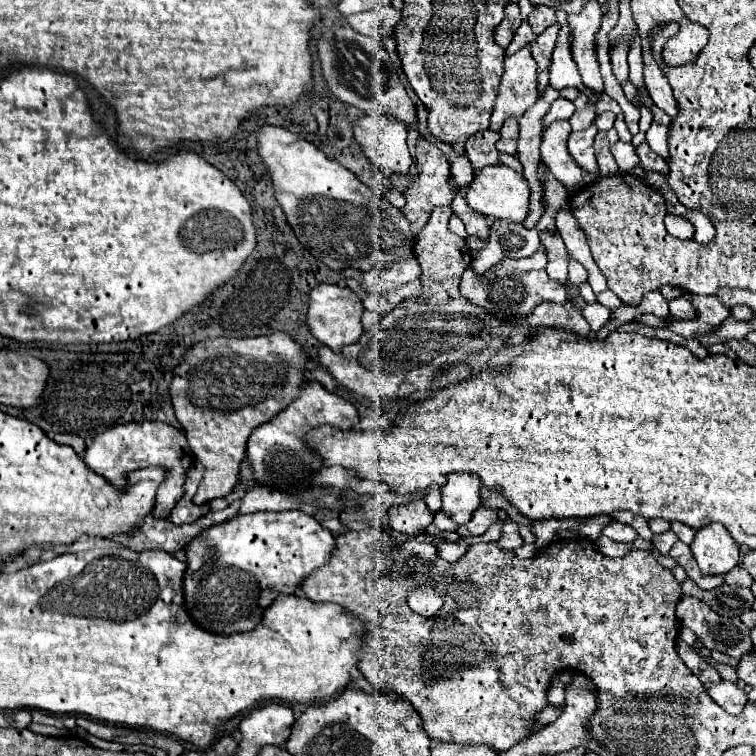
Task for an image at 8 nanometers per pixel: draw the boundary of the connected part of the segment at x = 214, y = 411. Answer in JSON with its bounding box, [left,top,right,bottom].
[169,333,308,505]

